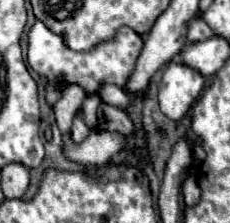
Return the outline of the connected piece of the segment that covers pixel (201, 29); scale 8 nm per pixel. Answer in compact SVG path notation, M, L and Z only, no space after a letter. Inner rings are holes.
M195 17L189 21L189 31L187 31L187 39L191 43L195 41L203 41L203 39L209 39L213 37L213 29L201 19L201 17Z

